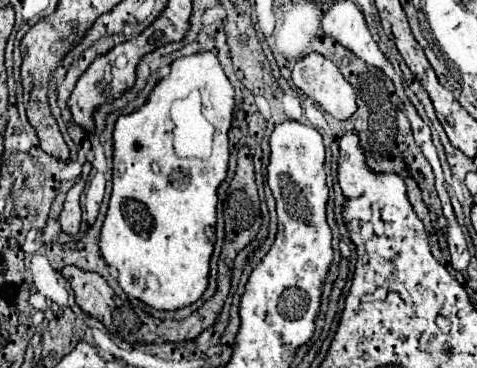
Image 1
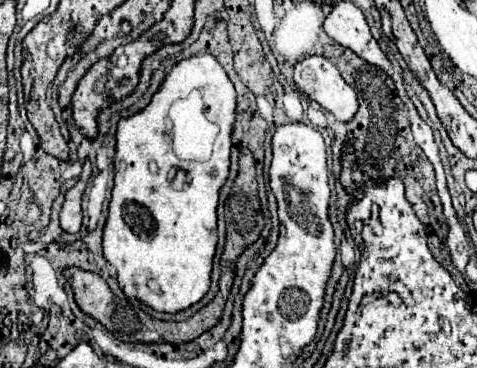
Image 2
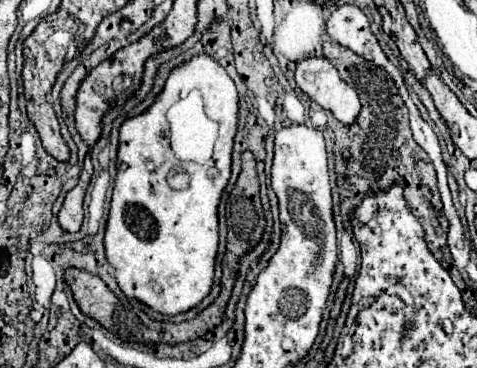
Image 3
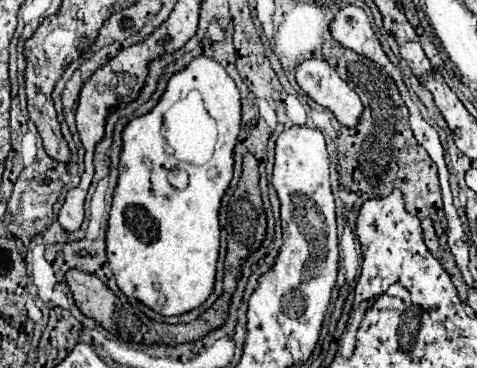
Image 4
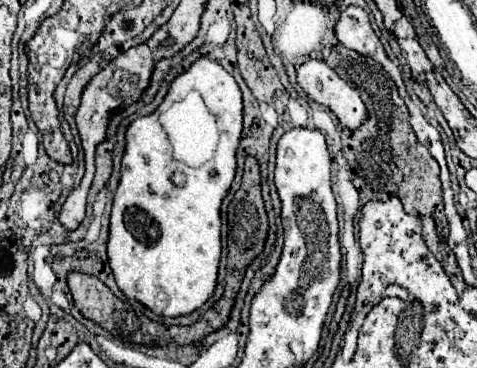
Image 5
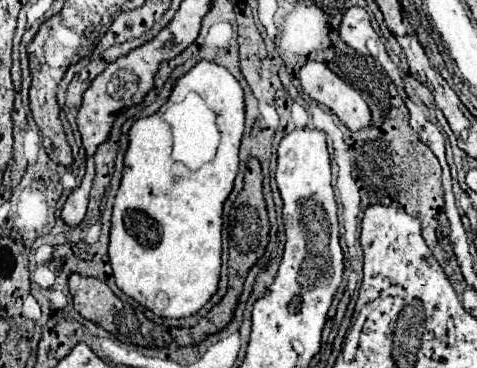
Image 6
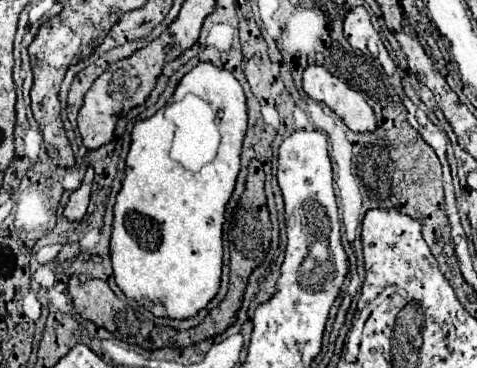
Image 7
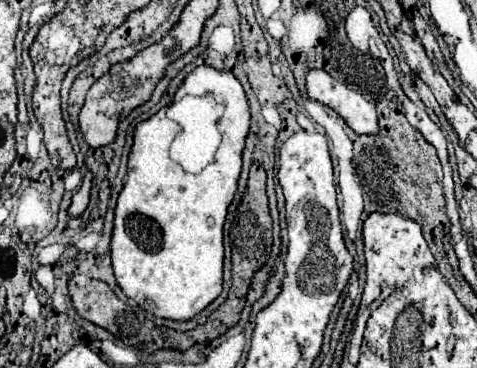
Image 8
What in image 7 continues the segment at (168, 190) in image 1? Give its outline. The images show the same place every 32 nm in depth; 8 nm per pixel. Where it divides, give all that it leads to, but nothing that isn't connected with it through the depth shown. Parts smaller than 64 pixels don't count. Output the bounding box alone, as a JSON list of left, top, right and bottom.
[110,62,246,320]

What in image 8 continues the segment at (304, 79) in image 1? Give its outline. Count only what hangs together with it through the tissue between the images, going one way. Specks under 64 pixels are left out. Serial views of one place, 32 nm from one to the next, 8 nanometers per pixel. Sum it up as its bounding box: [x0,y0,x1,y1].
[306,68,378,134]

